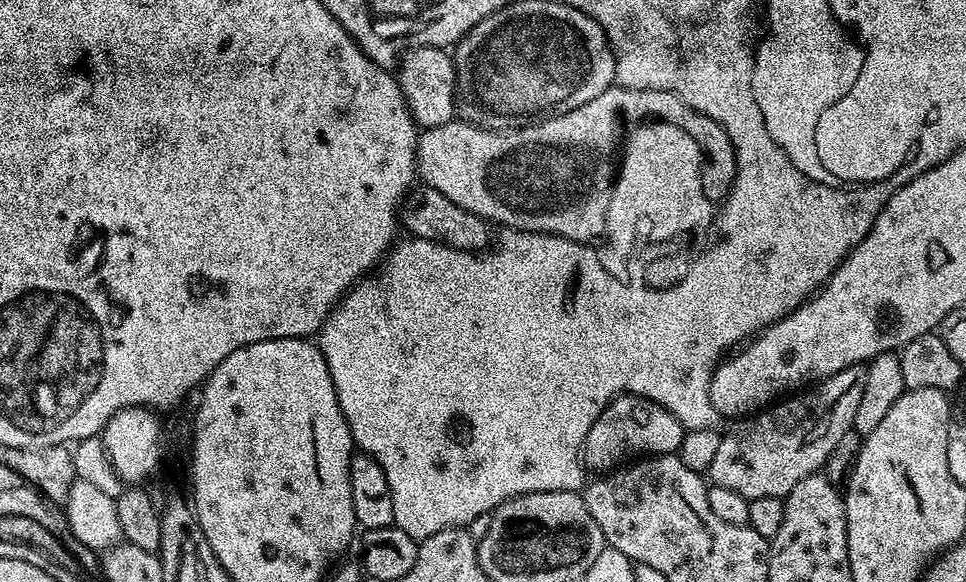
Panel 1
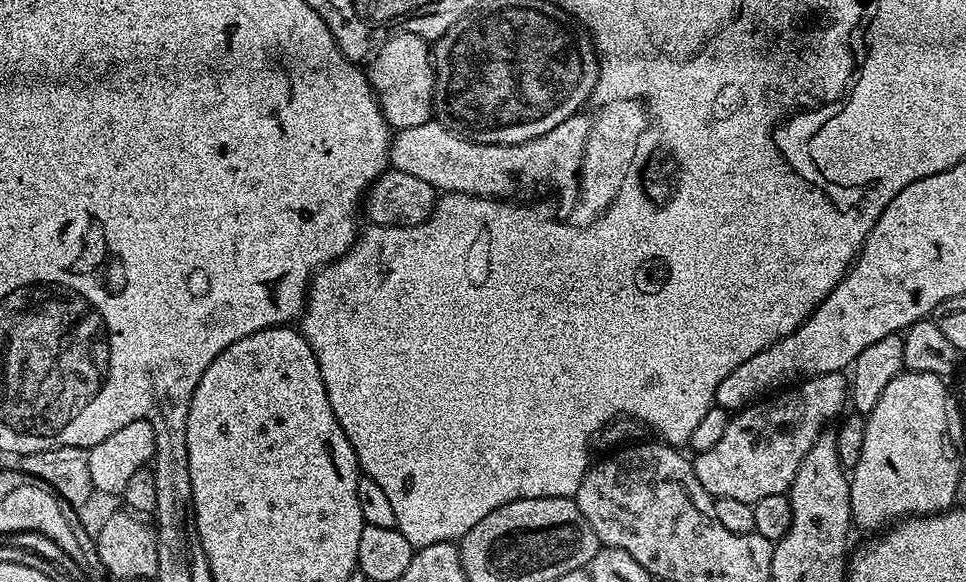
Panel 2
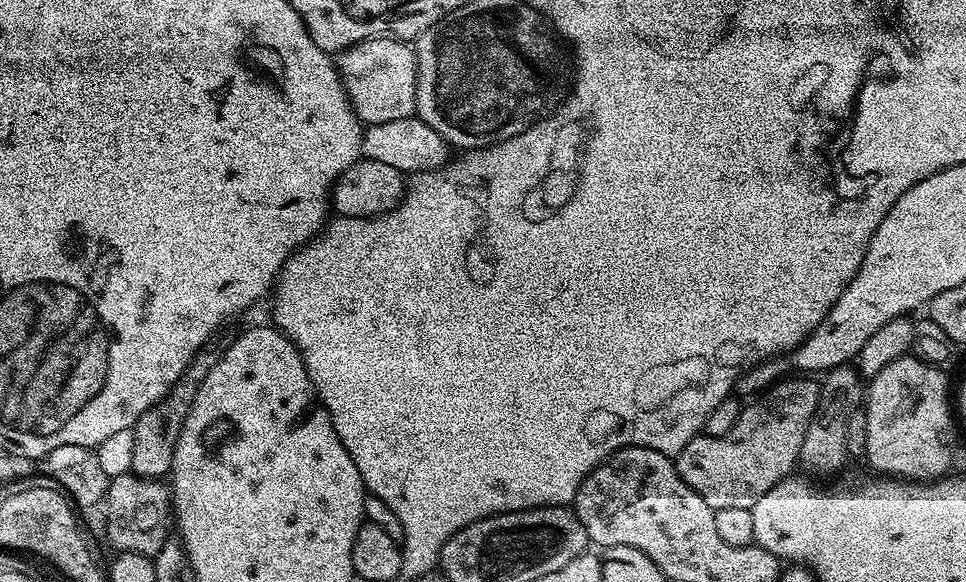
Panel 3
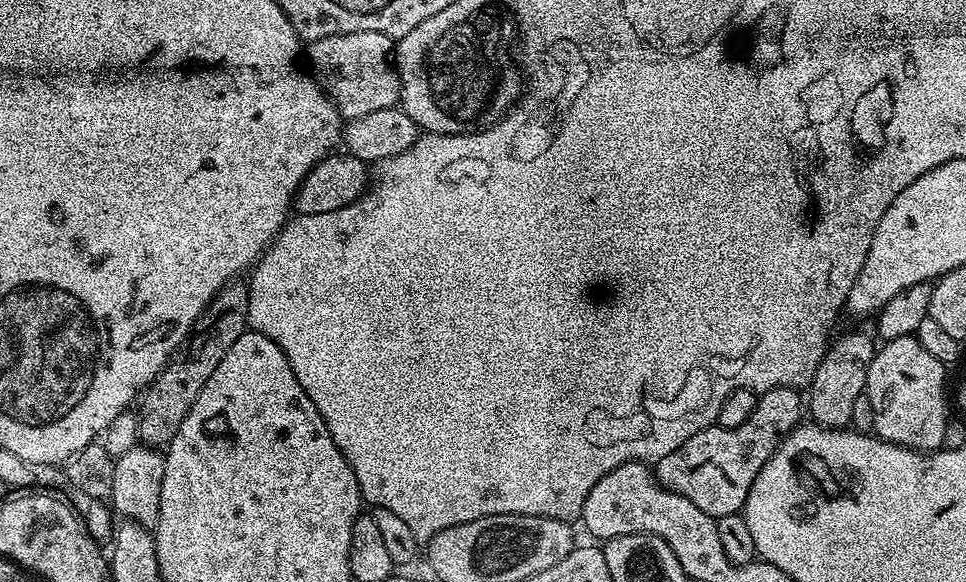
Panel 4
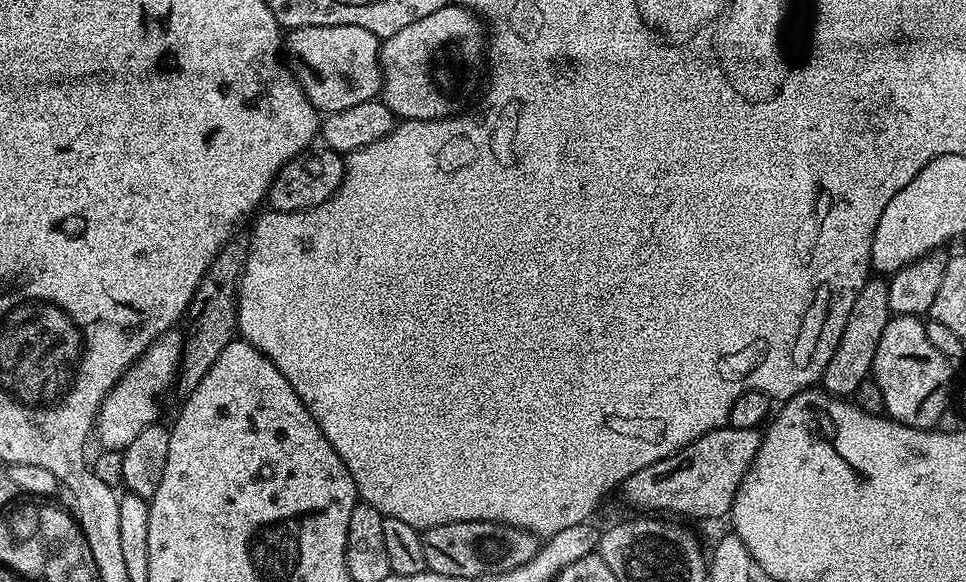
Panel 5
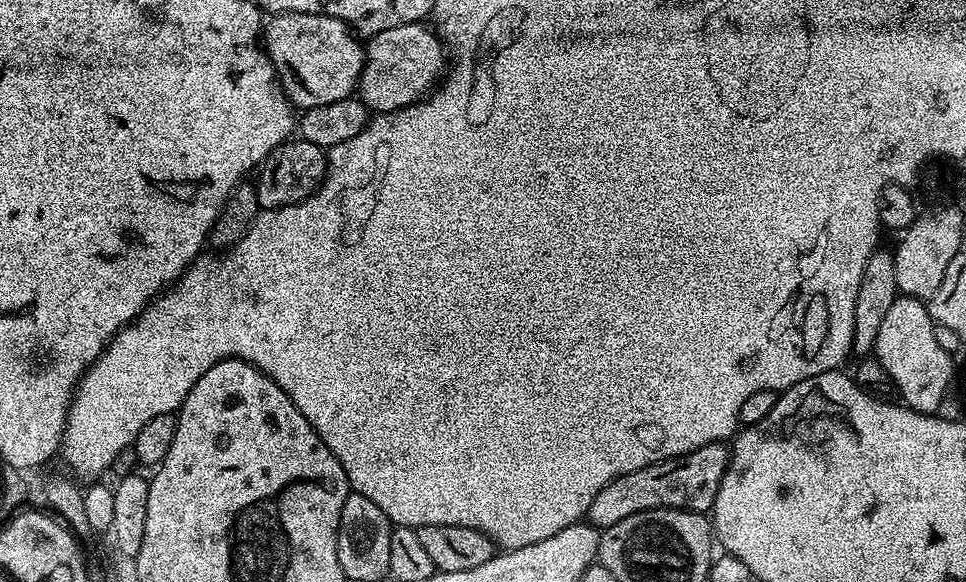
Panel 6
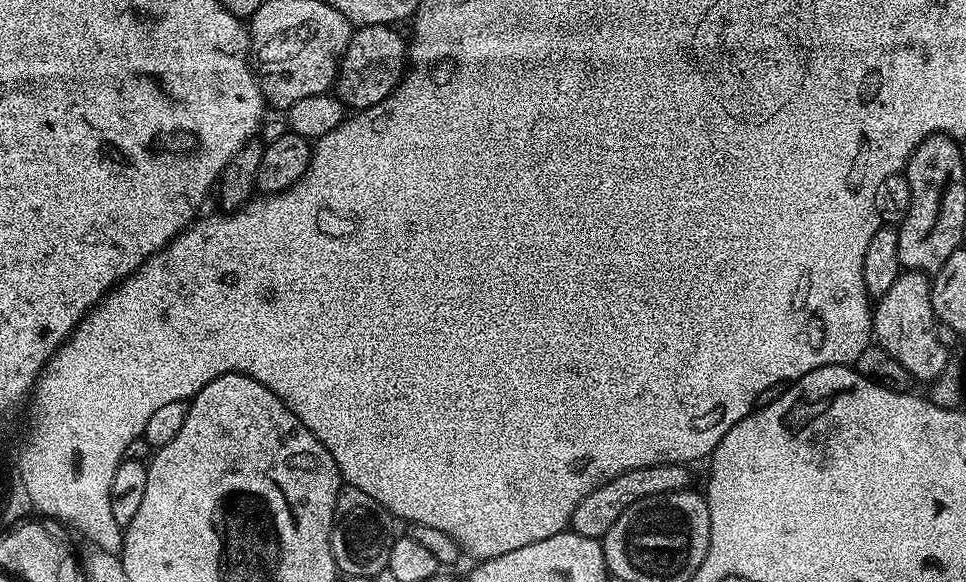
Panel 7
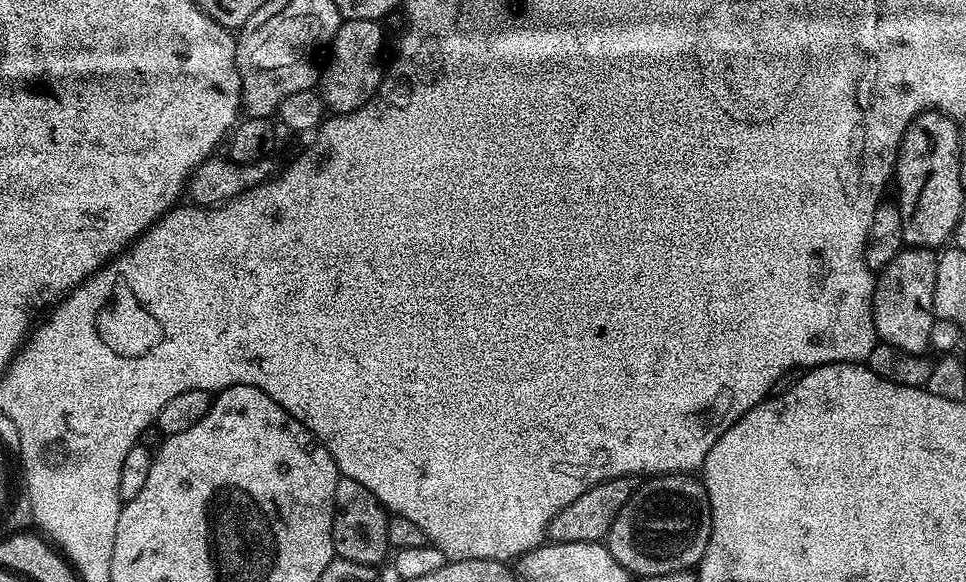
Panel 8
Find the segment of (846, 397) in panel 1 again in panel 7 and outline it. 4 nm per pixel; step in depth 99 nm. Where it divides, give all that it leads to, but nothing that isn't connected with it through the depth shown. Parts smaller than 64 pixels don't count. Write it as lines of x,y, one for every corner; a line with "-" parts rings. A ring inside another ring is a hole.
659,464
618,474
618,478
598,486
598,490
586,494
586,498
582,498
582,502
578,502
578,510
574,510
572,515
571,531
582,534
586,538
600,540
608,533
610,526
614,526
614,522
618,522
622,513
630,506
634,506
634,502
638,502
642,498
650,498
654,494
677,492
688,488
690,484
688,471
689,469
682,464

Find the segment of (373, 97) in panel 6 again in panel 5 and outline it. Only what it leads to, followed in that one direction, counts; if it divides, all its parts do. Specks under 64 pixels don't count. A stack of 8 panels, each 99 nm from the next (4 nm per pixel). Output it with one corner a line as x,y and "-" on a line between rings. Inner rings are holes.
448,2
443,8
434,10
434,14
426,14
426,18
418,18
418,22
410,22
398,34
387,37
380,46
380,96
392,112
393,117
401,121
406,120
443,120
446,116
455,116
463,113
469,107
472,95
476,91
479,93
482,88
482,73
486,68
486,25
475,12
468,11
467,8
461,8
459,3

